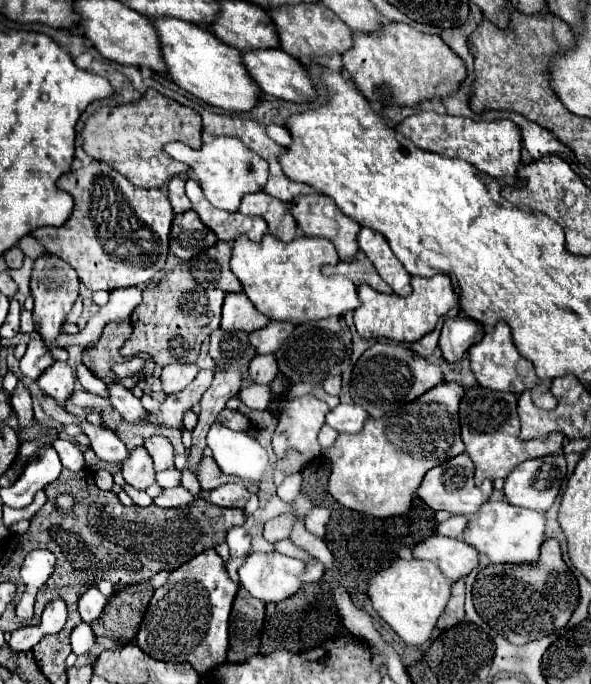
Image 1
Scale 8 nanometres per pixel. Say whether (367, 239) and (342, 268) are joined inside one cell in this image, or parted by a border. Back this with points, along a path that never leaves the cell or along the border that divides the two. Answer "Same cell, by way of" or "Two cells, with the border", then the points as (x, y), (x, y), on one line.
Two cells, with the border (359, 249), (374, 264), (374, 268), (382, 277), (382, 280), (390, 285), (393, 293)

